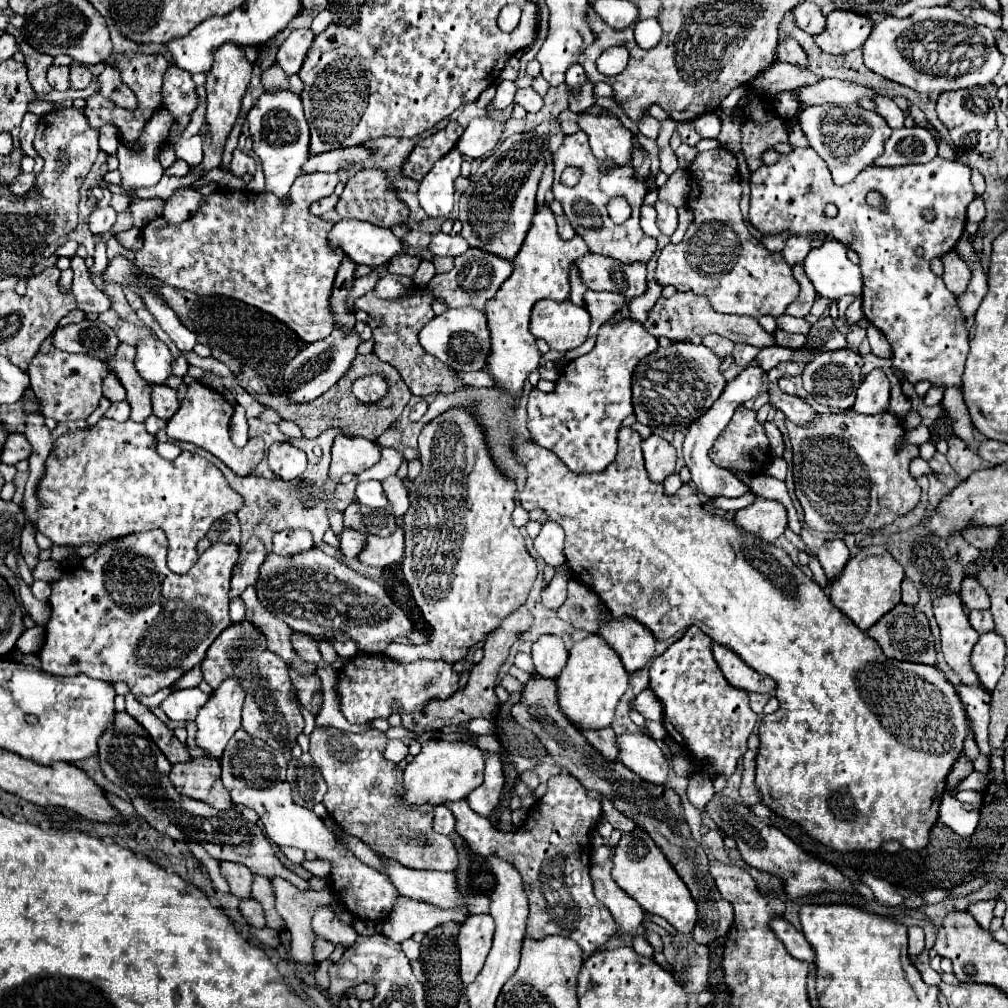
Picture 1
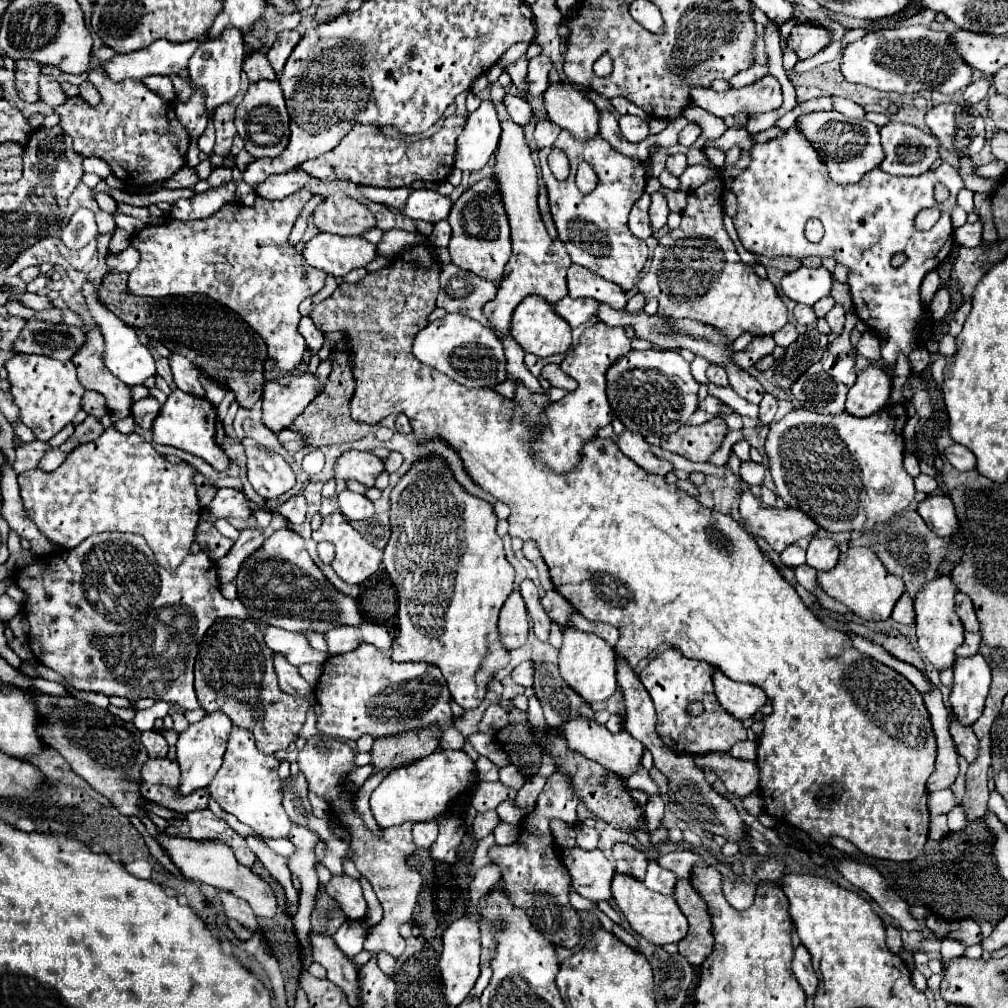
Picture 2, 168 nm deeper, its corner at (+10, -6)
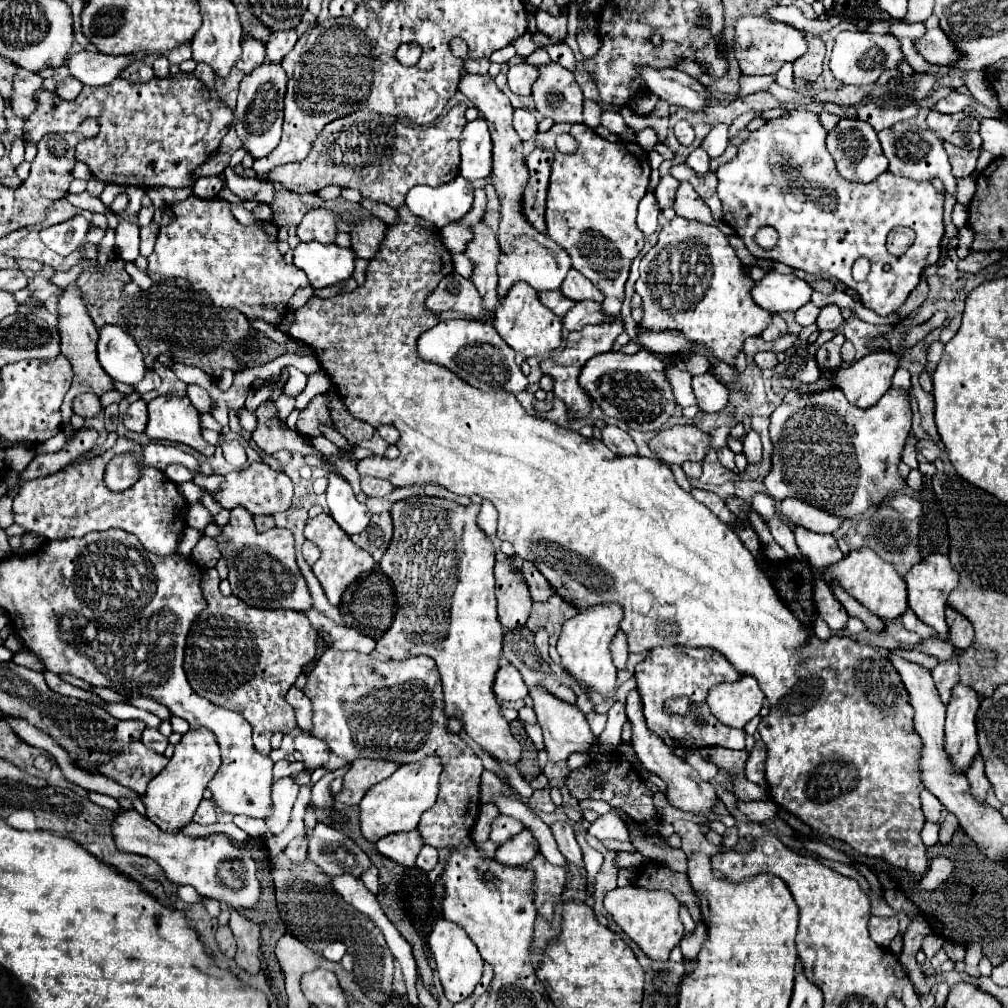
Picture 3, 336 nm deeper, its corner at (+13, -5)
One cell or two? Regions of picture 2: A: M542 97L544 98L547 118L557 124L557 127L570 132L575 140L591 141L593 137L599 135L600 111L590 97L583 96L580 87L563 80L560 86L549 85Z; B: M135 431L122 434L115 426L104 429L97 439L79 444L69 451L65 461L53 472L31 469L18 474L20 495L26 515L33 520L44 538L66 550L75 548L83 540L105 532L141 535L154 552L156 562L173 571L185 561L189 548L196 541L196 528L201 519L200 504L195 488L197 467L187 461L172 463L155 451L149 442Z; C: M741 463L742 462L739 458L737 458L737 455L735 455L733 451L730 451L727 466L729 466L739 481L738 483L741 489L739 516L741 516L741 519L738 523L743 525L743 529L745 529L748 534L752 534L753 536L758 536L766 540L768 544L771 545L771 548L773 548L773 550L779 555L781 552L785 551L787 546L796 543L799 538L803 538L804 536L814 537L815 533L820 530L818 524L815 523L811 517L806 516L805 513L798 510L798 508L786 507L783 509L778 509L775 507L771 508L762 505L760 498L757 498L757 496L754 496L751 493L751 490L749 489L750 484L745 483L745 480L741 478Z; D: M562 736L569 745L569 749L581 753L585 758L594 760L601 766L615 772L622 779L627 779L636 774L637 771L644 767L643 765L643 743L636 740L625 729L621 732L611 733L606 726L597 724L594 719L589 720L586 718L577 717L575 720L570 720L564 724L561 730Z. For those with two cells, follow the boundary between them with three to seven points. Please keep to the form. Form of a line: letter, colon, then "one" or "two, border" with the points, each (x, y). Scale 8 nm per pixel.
A: one
B: one
C: one
D: one

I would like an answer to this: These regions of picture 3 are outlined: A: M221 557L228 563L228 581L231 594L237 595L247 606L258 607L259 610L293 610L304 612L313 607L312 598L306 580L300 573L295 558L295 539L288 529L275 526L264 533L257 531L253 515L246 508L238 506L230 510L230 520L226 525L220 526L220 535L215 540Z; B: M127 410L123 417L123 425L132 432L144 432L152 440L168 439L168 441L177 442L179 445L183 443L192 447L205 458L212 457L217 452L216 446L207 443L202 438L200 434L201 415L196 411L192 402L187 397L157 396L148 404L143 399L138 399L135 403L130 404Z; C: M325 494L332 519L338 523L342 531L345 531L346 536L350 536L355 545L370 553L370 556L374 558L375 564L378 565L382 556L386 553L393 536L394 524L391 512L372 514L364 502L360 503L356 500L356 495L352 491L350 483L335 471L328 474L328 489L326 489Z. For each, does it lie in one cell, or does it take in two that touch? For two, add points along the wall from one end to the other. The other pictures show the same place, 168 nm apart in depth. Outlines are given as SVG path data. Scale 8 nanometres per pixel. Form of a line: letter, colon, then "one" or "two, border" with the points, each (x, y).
A: one
B: two, border (147, 404), (147, 422), (144, 431)
C: two, border (373, 514), (367, 525), (360, 532), (350, 536)

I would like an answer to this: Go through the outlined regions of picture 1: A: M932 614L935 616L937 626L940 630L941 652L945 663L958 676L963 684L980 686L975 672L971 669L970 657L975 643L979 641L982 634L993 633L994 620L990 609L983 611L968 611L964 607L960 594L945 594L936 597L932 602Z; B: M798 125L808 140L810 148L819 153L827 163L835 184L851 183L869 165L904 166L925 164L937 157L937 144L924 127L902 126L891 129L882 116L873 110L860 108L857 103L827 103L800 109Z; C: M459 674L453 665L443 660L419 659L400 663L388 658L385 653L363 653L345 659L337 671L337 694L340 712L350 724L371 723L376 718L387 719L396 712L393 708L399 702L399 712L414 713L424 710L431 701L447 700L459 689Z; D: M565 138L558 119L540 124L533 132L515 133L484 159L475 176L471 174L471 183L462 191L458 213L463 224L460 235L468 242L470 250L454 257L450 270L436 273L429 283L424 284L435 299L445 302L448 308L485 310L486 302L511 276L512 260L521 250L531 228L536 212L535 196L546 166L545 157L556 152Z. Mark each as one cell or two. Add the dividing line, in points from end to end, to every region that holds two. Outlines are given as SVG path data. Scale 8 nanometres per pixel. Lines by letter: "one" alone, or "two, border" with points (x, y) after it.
A: two, border (969, 612), (967, 614), (968, 622), (980, 636)
B: two, border (892, 129), (883, 145), (883, 152), (873, 162), (874, 164)
C: one
D: two, border (470, 249), (484, 249), (495, 256), (511, 261)

